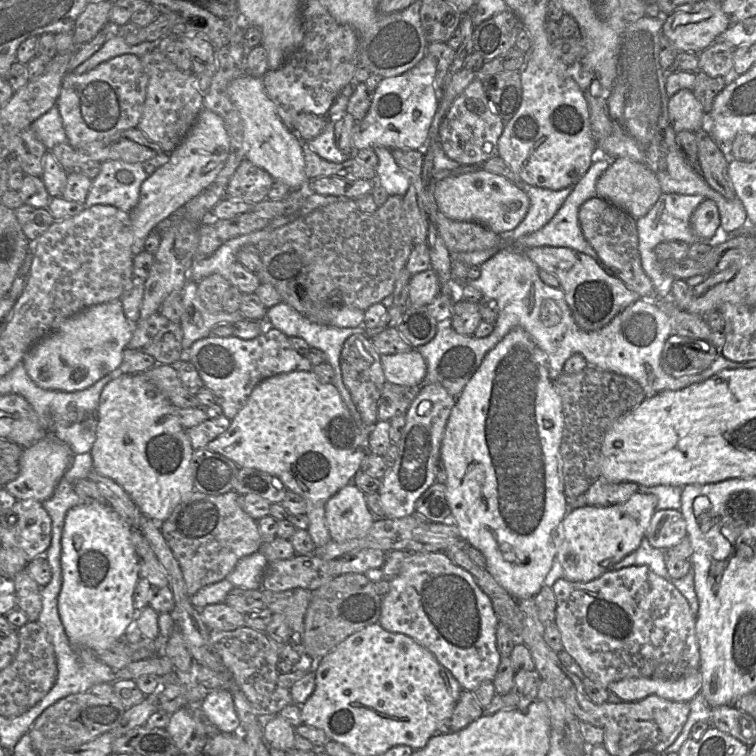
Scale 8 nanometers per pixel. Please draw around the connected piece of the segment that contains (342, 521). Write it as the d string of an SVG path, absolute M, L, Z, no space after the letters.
M353 482L341 488L325 503L325 521L336 542L345 542L367 535L375 522L366 494Z

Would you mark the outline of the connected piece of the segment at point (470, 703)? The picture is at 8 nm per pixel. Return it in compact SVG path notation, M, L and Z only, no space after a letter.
M462 689L460 697L450 717L439 723L437 732L441 734L455 733L484 714L472 691Z

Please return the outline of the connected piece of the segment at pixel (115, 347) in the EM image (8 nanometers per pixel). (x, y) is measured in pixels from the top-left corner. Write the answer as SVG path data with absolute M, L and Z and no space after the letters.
M121 299L89 306L63 320L55 330L37 341L24 356L25 369L42 389L84 390L119 369L133 328L124 315Z

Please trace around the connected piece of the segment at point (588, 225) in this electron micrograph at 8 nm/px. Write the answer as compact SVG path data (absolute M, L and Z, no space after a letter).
M599 196L590 198L581 205L578 218L585 239L596 251L603 265L616 275L628 289L637 293L640 299L654 301L654 286L641 264L637 219Z

